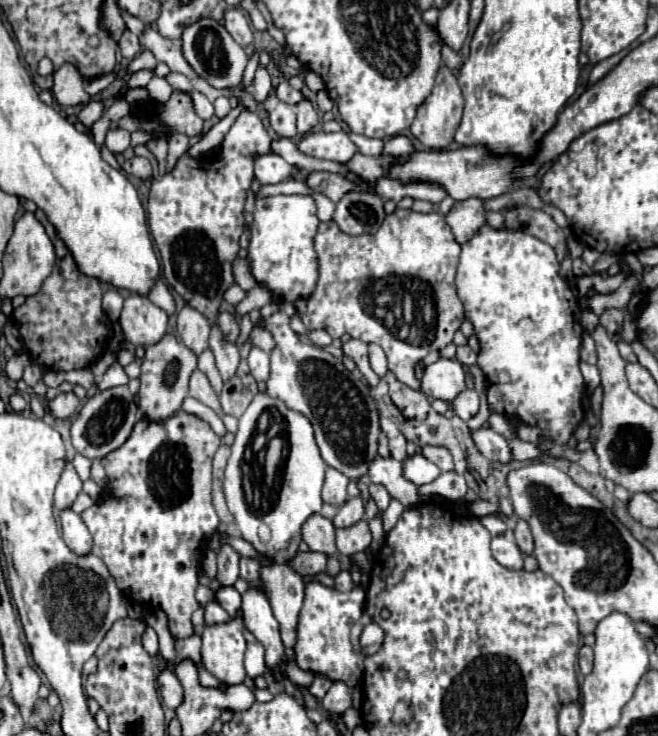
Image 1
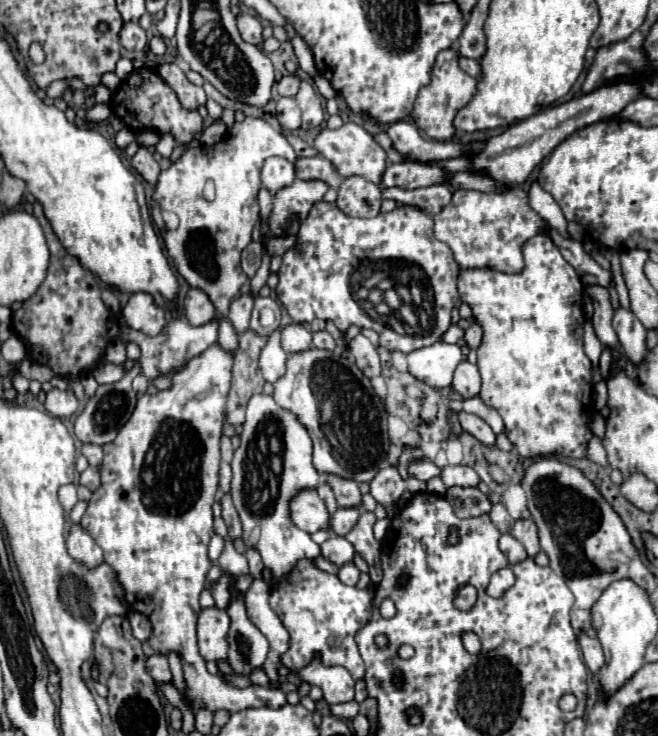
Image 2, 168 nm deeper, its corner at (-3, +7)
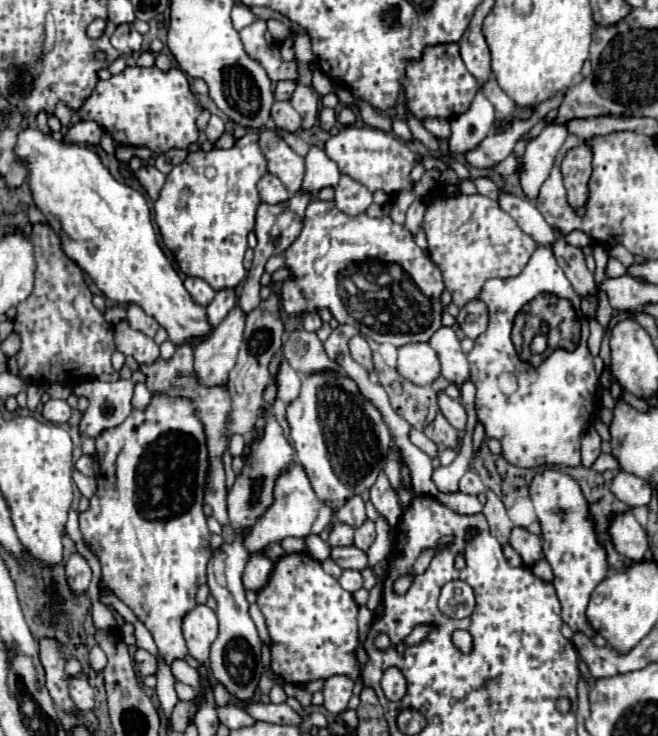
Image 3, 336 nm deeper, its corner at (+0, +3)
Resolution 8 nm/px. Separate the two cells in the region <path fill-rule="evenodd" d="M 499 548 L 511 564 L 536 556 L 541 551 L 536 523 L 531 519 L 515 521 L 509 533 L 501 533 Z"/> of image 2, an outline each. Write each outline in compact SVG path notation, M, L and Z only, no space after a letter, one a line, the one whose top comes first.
M518 519L515 521L515 524L509 530L509 534L512 534L516 540L522 543L529 557L536 556L541 551L537 526L531 519Z
M501 533L499 548L500 551L506 555L511 564L522 562L525 558L529 557L522 543L509 533Z

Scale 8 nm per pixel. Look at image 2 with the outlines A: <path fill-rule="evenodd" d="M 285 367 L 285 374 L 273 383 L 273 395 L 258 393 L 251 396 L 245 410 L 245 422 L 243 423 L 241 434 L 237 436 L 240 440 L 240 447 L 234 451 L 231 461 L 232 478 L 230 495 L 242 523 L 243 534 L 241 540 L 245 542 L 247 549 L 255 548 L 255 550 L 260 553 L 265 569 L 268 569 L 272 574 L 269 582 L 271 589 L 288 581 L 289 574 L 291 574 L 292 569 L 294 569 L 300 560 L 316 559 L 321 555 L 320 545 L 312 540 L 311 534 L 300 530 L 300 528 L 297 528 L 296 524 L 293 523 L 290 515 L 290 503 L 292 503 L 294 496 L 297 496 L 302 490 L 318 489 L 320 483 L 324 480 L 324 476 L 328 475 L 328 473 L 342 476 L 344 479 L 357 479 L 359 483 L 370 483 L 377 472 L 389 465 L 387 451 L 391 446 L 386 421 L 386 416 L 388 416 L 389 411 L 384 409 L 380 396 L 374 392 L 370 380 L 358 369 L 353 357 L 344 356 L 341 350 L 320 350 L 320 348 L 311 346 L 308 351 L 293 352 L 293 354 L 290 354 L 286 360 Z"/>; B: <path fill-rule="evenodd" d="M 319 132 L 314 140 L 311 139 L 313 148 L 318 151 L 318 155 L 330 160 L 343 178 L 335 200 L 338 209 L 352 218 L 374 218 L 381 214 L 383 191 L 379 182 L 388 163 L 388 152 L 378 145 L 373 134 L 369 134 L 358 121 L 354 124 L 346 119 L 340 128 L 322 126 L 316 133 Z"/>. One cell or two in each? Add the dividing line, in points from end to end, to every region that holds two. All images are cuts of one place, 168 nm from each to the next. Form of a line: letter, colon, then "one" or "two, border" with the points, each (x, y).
A: two, border (273, 395), (273, 399), (291, 411), (307, 430), (312, 442), (313, 466), (323, 476)
B: two, border (343, 179), (350, 175), (361, 175), (378, 184)

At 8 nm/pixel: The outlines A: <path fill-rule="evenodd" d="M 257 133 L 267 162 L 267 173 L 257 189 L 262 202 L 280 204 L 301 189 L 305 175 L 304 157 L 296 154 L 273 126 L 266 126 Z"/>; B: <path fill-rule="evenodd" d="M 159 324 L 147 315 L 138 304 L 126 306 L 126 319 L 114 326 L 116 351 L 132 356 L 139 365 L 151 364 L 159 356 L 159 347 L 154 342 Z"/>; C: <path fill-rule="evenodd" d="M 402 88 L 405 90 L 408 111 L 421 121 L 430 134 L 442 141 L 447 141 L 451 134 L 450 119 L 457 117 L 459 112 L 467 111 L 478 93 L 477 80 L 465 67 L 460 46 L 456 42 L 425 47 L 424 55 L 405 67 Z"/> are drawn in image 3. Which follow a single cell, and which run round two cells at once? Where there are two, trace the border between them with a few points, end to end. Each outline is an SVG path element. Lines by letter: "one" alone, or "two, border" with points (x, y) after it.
A: two, border (267, 173), (271, 172), (290, 194)
B: two, border (125, 321), (139, 331), (152, 338)
C: two, border (449, 119), (428, 117), (421, 121)

